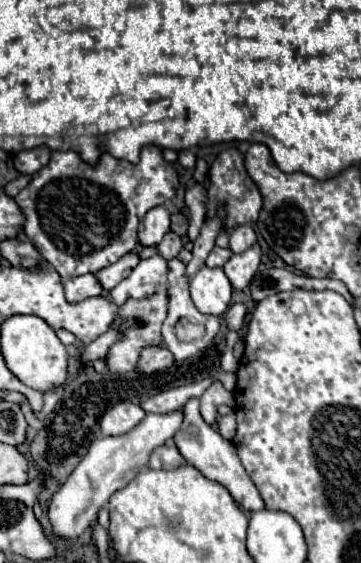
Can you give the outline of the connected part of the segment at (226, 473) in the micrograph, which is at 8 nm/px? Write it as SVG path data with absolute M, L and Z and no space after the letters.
M192 398L186 406L184 406L184 422L180 426L180 430L174 436L174 442L180 450L180 454L192 464L196 466L204 476L208 476L210 480L216 480L220 484L224 484L224 488L228 488L228 492L232 494L232 498L250 512L262 510L264 508L264 500L258 492L258 488L254 486L254 482L250 480L248 472L244 470L236 448L232 446L232 442L224 440L210 424L204 424L204 418L200 416L200 402L196 398Z

